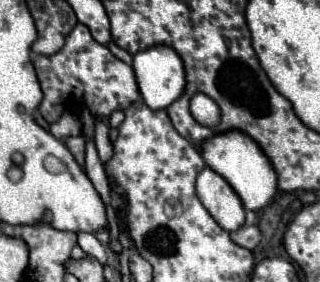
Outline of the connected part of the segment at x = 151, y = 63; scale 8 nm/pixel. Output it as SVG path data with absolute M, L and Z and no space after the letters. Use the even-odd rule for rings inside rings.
M170 46L146 48L146 50L138 52L138 54L134 54L132 68L134 68L134 74L136 74L140 94L142 94L148 108L164 110L184 94L184 86L186 86L184 62L182 62L182 58L178 56L178 52L174 48L170 48Z

